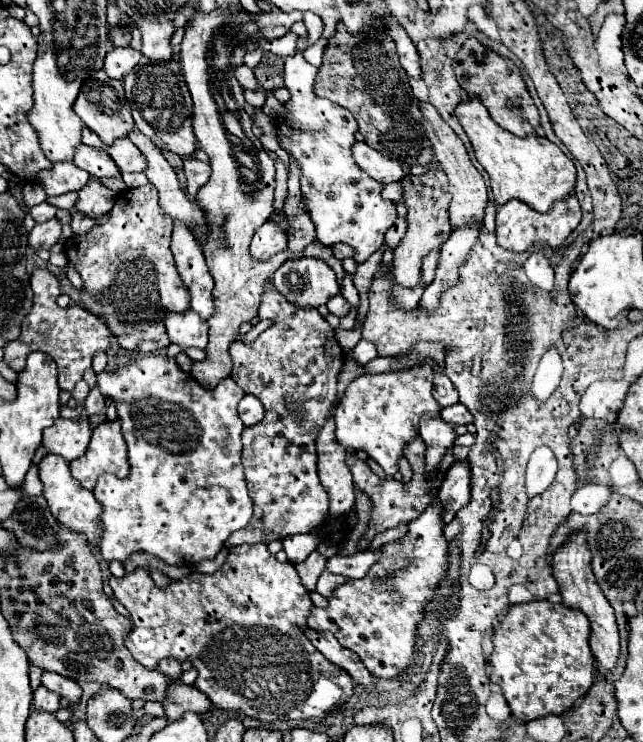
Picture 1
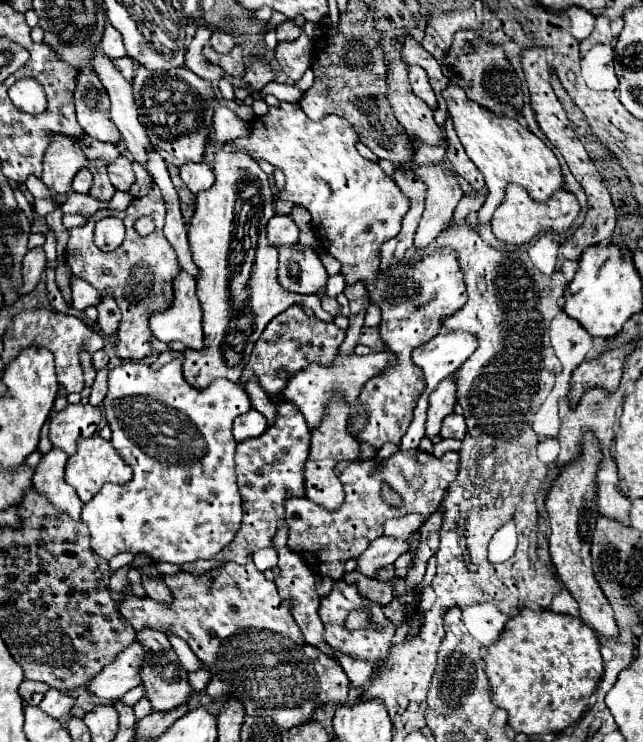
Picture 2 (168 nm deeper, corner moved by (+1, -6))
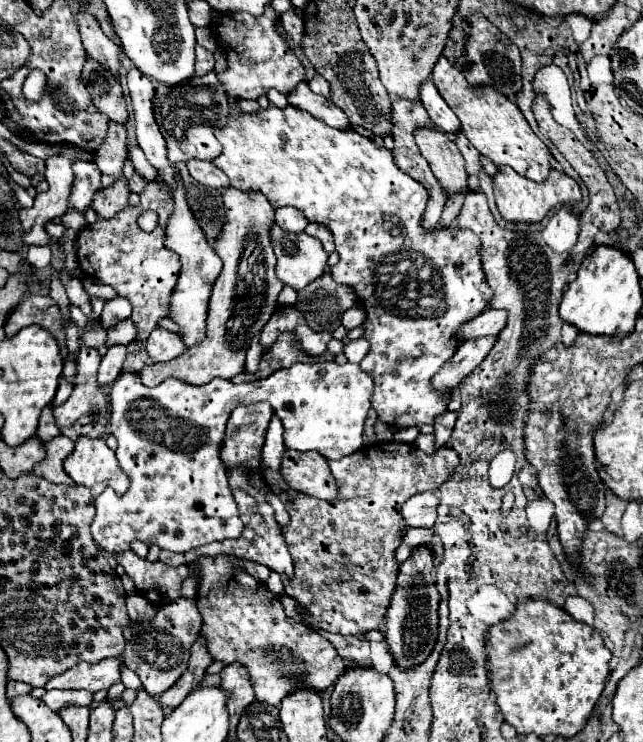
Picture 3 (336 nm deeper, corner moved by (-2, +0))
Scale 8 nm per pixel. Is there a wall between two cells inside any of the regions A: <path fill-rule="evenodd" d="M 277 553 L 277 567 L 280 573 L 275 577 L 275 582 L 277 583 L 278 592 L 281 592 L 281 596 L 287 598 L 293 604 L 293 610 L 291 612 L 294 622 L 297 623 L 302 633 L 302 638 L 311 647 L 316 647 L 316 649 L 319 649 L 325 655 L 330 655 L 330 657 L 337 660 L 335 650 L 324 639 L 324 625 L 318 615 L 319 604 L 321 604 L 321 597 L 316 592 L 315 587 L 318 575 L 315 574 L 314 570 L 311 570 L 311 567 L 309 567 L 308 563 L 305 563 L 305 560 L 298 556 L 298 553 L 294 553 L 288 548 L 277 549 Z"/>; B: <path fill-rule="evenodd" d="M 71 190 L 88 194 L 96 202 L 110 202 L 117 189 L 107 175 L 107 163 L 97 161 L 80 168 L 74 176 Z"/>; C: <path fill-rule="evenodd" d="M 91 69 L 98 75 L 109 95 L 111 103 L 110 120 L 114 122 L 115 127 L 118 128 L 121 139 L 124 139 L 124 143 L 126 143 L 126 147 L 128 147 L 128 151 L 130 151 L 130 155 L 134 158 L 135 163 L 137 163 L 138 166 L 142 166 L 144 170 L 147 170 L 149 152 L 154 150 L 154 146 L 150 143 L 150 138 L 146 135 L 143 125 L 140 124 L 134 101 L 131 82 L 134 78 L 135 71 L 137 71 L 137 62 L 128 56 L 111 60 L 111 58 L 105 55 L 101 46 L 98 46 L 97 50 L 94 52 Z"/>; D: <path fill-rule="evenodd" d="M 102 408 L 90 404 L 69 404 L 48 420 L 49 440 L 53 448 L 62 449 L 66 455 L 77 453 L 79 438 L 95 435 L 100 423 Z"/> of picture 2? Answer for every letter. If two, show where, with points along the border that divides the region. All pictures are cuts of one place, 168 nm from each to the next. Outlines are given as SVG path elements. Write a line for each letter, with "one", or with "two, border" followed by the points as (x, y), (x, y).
A: one
B: two, border (88, 166), (93, 175), (93, 181), (89, 191), (86, 193)
C: two, border (112, 60), (111, 63), (121, 76), (130, 82)
D: one

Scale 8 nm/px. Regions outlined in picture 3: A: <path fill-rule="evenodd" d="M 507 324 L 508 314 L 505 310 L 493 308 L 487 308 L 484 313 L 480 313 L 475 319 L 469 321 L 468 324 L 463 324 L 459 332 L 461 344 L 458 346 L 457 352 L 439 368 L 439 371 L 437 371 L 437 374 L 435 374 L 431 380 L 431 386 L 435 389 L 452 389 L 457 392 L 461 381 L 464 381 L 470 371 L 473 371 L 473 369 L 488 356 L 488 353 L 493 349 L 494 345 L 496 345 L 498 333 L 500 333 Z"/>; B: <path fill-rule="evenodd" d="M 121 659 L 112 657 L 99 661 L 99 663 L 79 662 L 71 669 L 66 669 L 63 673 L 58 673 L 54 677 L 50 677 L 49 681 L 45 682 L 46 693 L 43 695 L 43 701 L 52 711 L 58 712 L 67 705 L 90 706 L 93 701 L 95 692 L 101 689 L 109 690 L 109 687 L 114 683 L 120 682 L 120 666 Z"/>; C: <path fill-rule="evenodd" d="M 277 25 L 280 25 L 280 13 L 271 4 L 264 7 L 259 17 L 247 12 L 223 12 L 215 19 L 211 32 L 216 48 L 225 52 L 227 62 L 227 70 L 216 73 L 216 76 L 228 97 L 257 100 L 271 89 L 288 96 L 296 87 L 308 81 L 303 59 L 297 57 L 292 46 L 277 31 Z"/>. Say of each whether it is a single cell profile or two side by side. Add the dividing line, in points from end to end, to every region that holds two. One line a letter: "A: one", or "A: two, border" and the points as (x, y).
A: two, border (497, 335), (474, 337), (461, 343)
B: two, border (46, 691), (52, 688), (85, 689), (93, 694)
C: one

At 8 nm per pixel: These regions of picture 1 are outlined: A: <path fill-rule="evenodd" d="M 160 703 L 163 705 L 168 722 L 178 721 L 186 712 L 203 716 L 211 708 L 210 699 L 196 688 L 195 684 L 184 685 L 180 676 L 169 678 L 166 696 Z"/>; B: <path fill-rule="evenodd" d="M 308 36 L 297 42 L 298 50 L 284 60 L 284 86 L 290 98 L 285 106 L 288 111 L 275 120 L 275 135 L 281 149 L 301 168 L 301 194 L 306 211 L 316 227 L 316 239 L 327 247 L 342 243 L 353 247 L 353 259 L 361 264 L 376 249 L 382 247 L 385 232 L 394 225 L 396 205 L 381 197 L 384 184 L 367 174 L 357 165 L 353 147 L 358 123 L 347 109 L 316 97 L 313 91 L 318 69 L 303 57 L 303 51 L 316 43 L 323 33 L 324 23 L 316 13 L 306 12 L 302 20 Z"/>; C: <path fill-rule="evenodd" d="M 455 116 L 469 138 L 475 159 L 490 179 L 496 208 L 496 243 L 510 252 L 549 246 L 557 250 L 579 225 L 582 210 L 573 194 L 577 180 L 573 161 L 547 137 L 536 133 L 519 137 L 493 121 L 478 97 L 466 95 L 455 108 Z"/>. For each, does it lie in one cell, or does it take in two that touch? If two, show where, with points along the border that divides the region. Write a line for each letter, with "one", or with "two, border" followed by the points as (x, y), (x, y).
A: one
B: one
C: two, border (572, 193), (558, 198), (544, 212), (536, 210), (518, 198), (509, 198), (497, 206)

